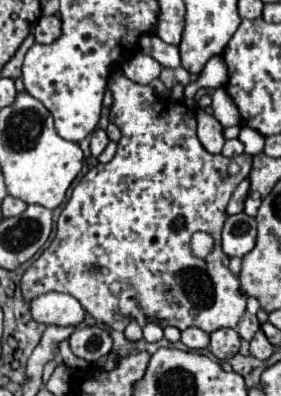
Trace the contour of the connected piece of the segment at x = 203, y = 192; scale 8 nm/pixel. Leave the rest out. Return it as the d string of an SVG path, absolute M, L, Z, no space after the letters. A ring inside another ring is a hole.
M121 71L111 75L109 91L113 93L109 119L121 131L117 153L109 163L99 163L93 167L73 189L67 207L59 215L55 239L21 277L25 303L31 303L31 299L49 291L69 293L83 305L89 315L117 331L123 331L131 319L137 319L135 309L139 309L149 321L157 321L161 327L173 325L181 331L187 327L199 327L205 333L213 333L221 327L237 327L245 313L247 295L241 291L239 277L231 273L229 257L221 249L221 229L227 219L225 207L237 185L249 175L253 157L247 153L235 157L239 173L229 175L229 165L233 159L211 155L201 147L195 133L195 109L185 107L173 99L159 99L151 85L133 83ZM195 231L205 231L215 239L215 247L205 259L189 255L189 243L185 239ZM97 265L99 271L95 273L93 267ZM113 281L119 281L125 287L121 289L119 297L109 289ZM123 295L133 303L127 309L117 307ZM115 309L119 309L123 315L121 321L113 317Z

